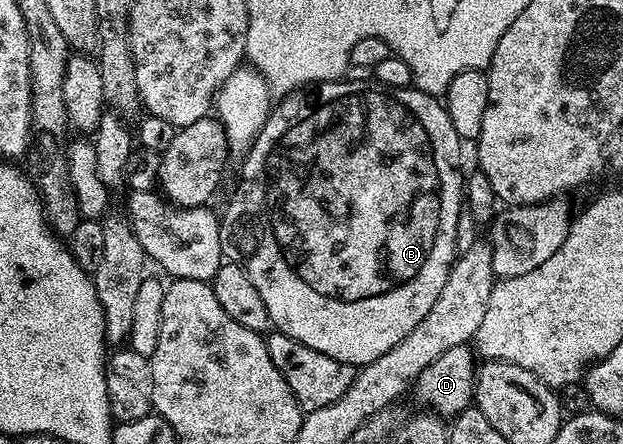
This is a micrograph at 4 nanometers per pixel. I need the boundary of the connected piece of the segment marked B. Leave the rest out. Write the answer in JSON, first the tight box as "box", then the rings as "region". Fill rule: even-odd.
{"box":[219,79,463,366],"region":[[[349,79],[322,80],[320,84],[314,84],[304,90],[284,93],[278,99],[281,100],[278,104],[276,101],[275,107],[269,113],[267,122],[261,127],[260,134],[255,138],[253,145],[249,147],[248,154],[244,160],[240,161],[241,181],[237,184],[237,193],[234,194],[233,201],[226,206],[225,213],[223,211],[220,213],[219,219],[221,221],[221,255],[226,261],[238,264],[247,274],[247,278],[251,278],[255,290],[259,290],[259,294],[267,306],[270,325],[276,331],[287,334],[287,338],[295,338],[295,342],[303,342],[303,346],[311,346],[311,350],[319,350],[319,354],[339,358],[339,362],[344,364],[360,366],[375,362],[375,358],[387,354],[387,350],[391,350],[391,346],[403,342],[403,338],[407,338],[407,334],[411,334],[411,330],[415,330],[415,326],[419,326],[419,322],[423,322],[423,318],[427,318],[427,310],[431,310],[431,306],[435,306],[435,298],[439,298],[439,293],[443,290],[444,284],[447,283],[447,274],[452,270],[453,261],[458,255],[455,244],[455,226],[459,219],[459,212],[463,207],[463,172],[457,169],[457,163],[461,160],[463,141],[461,137],[455,134],[455,126],[451,126],[451,118],[447,114],[444,103],[438,97],[420,92],[416,86],[383,88],[376,82],[364,84],[361,80]]]}

